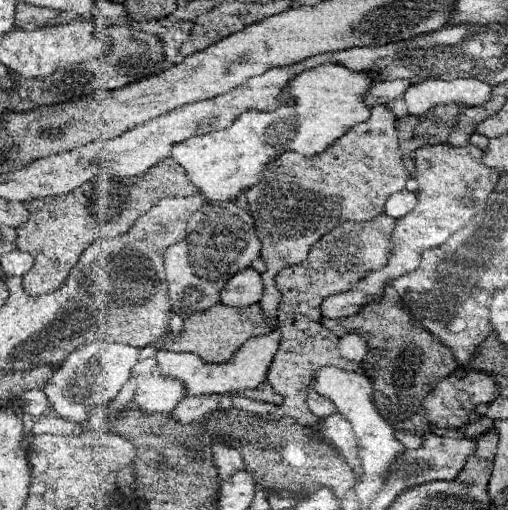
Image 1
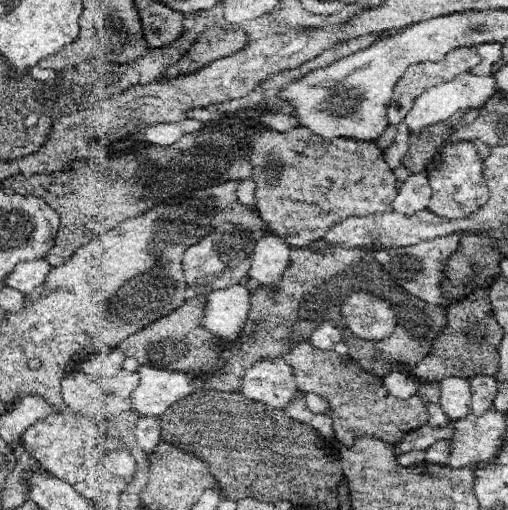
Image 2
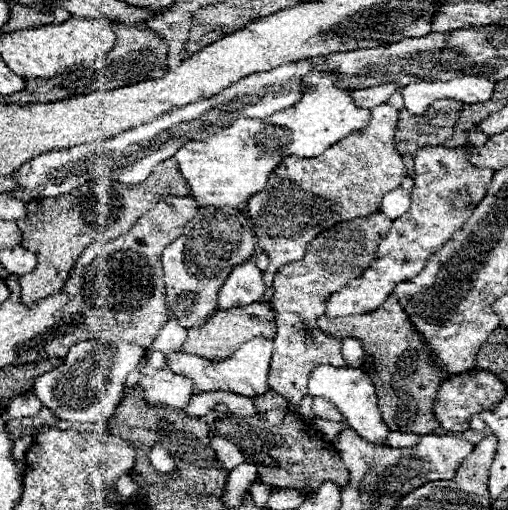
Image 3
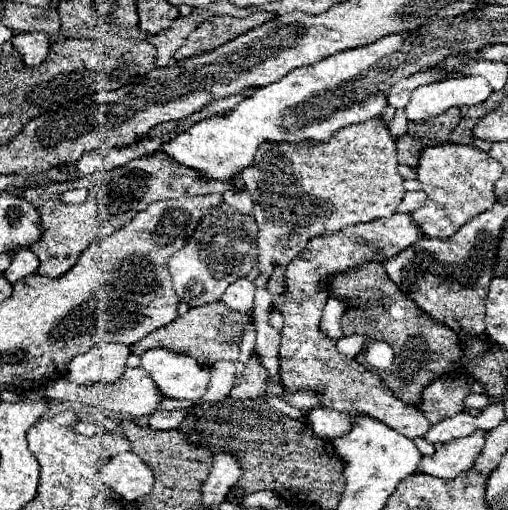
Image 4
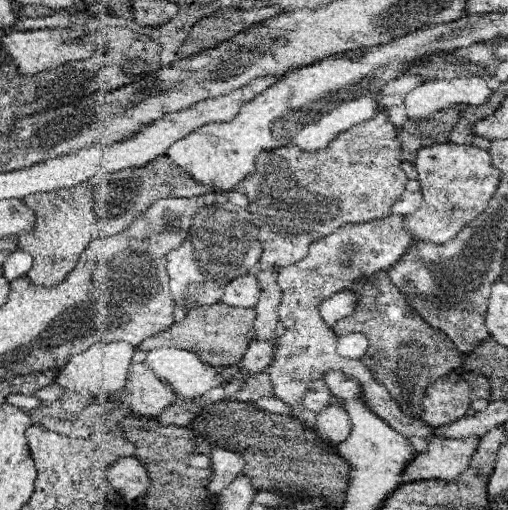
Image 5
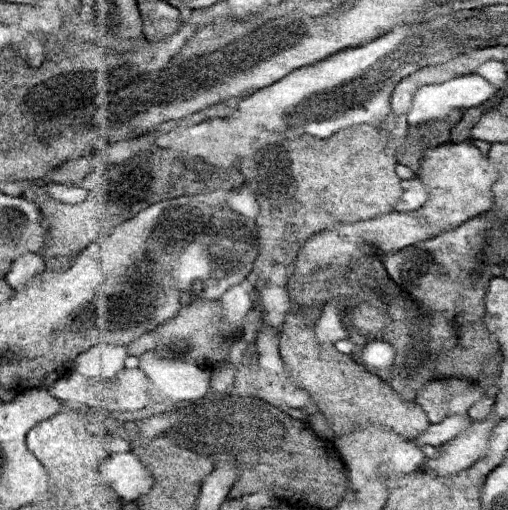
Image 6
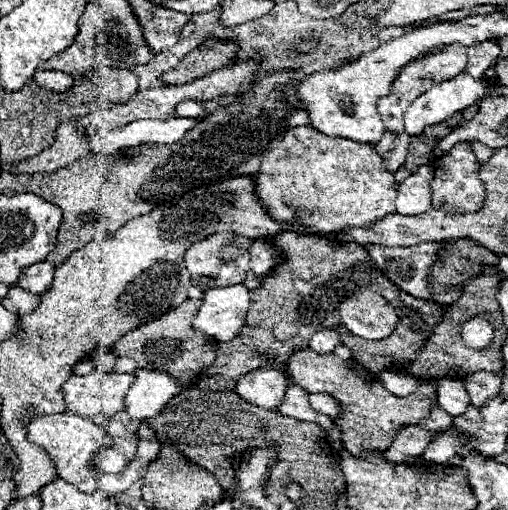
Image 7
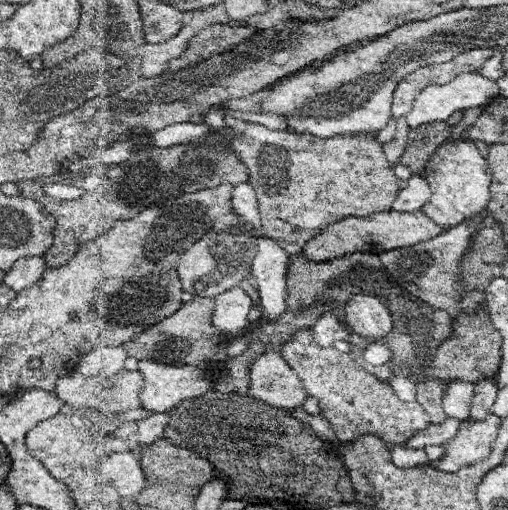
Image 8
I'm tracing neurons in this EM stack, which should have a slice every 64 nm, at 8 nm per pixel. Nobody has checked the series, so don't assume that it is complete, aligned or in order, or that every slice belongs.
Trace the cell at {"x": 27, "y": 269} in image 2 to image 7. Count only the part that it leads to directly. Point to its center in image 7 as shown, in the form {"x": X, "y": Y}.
{"x": 39, "y": 278}

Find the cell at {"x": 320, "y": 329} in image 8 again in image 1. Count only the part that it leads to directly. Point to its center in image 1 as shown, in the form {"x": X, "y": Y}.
{"x": 454, "y": 184}

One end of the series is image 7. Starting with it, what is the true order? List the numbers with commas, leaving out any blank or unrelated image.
7, 2, 8, 6, 4, 5, 1, 3

